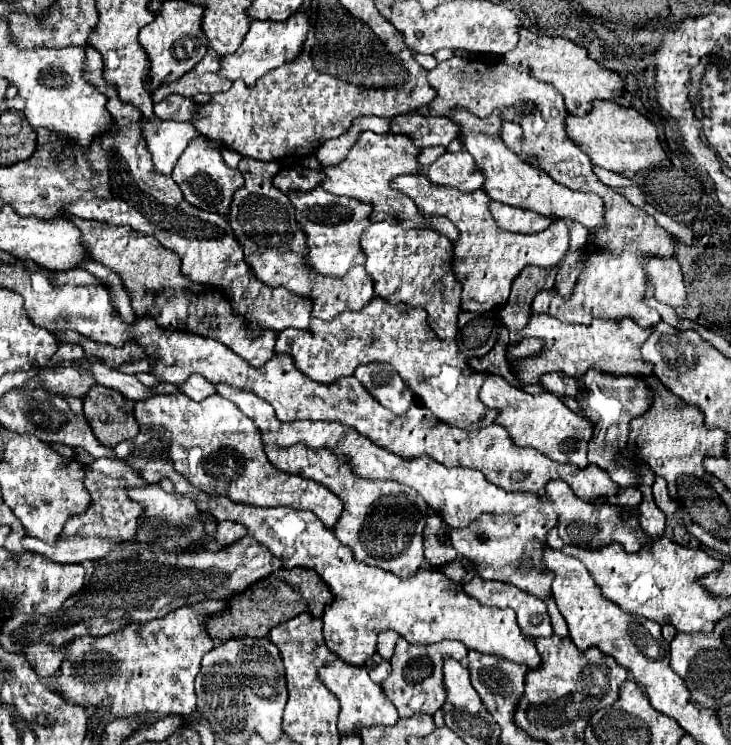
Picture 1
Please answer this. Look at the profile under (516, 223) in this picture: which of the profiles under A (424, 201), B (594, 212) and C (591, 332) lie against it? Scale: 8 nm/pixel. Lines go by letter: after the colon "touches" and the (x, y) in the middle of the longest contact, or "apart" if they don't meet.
A: touches (510, 230)
B: touches (522, 208)
C: apart

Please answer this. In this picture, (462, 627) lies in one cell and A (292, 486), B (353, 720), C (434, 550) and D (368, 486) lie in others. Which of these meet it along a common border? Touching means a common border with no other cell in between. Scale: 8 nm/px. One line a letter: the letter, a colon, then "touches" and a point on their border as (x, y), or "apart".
A: touches (282, 505)
B: touches (350, 663)
C: touches (431, 567)
D: touches (352, 551)

